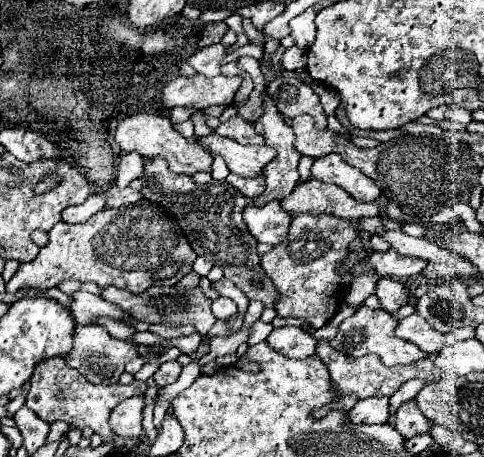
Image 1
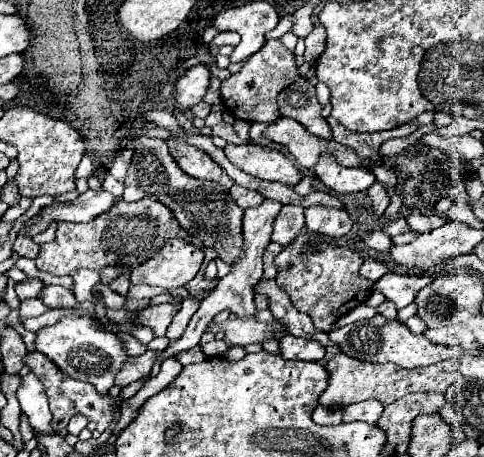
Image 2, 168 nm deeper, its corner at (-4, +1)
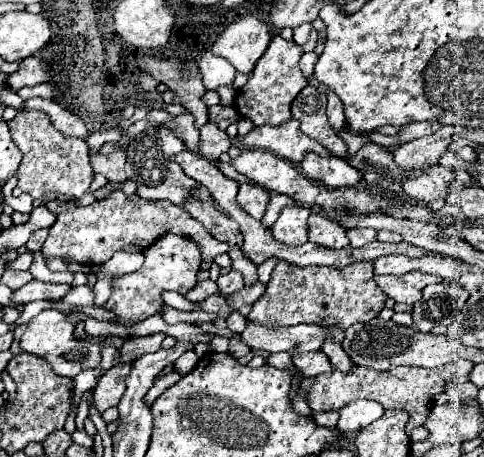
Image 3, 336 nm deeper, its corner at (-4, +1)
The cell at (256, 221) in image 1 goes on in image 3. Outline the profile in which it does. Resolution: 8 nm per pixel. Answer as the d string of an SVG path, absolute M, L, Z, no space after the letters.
M285 206L273 226L273 238L287 246L301 246L307 242L307 218L311 210L303 206Z

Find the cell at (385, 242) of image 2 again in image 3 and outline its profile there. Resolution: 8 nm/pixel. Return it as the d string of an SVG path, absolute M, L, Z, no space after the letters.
M351 228L351 230L347 230L347 236L351 240L351 246L363 246L363 244L371 244L375 240L377 232L375 230L363 230L363 228L361 230Z

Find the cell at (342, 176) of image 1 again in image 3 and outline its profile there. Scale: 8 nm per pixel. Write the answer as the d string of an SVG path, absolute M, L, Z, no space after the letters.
M307 152L301 160L301 172L315 180L325 184L327 188L345 188L355 186L361 180L361 174L349 166L347 160L337 156L319 156L315 152Z

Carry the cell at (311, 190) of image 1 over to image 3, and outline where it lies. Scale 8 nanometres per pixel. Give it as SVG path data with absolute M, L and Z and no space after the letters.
M313 212L309 216L307 228L309 228L309 242L313 242L313 244L319 244L319 246L325 246L331 250L349 246L347 230L339 222L333 222L321 214Z

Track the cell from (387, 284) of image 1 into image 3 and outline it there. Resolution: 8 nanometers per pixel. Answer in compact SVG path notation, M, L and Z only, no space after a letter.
M407 272L403 276L375 276L377 286L395 302L415 304L421 298L421 292L427 284L435 284L437 276L423 272Z

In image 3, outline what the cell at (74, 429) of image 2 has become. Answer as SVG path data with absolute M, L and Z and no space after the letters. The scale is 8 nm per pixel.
M97 367L94 369L87 369L83 372L80 372L75 378L75 396L73 400L75 411L77 411L80 399L82 395L93 386L97 384L97 381L102 375L102 368Z

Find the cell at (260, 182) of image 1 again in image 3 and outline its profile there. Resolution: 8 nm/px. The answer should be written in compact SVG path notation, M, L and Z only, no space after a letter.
M241 184L239 194L237 194L237 202L255 220L261 220L267 210L267 204L269 204L269 192L263 190L261 186L255 186L255 184Z

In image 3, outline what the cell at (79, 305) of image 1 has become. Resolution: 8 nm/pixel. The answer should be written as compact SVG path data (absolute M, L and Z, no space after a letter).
M31 280L29 284L15 290L11 294L11 300L19 302L19 304L27 304L27 302L33 302L33 300L59 300L69 290L71 290L71 286L65 286L65 284L51 284L51 282Z

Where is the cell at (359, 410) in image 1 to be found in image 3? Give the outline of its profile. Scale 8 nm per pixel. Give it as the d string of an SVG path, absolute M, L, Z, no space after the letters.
M353 400L347 406L339 410L339 422L337 428L339 432L359 432L373 420L383 416L383 406L373 402L373 400Z

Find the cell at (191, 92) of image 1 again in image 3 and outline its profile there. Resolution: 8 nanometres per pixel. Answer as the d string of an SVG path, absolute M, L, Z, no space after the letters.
M273 36L269 48L259 58L253 74L249 76L249 82L245 84L245 90L237 92L235 108L243 118L253 120L255 126L271 124L279 126L287 120L291 120L291 102L301 92L301 88L307 86L307 80L303 78L299 70L299 58L303 56L303 48L297 46L293 40L283 40L281 36Z

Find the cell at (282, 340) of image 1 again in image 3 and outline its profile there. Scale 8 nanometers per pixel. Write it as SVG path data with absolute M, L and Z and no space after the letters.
M305 352L305 354L295 354L293 356L295 368L301 372L303 378L313 378L323 372L333 370L329 364L329 358L323 352Z

